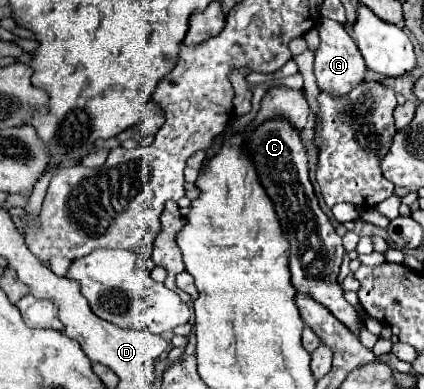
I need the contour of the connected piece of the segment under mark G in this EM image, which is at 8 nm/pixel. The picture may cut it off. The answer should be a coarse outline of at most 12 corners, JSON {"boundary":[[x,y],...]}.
{"boundary":[[319,18],[317,86],[347,94],[367,70],[339,22]]}

